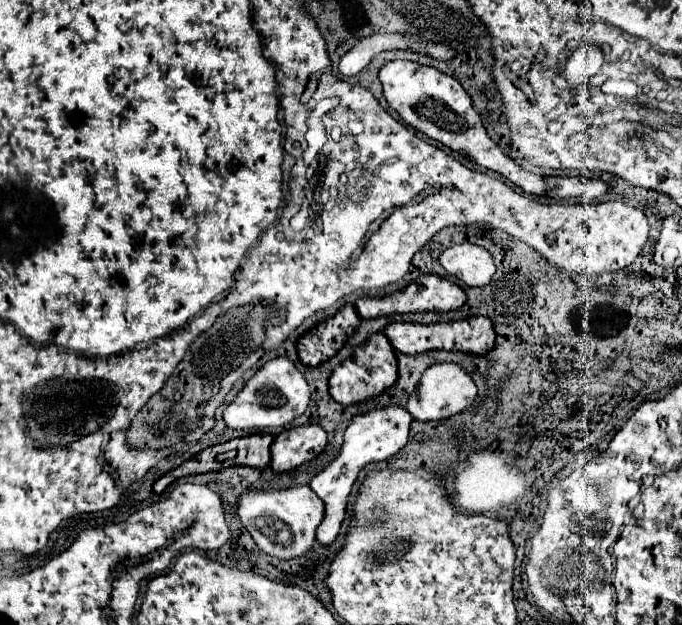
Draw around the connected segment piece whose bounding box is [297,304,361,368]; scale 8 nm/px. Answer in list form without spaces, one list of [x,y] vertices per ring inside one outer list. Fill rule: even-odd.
[[[347,304],[327,322],[317,324],[311,332],[301,336],[297,342],[301,364],[315,368],[325,360],[333,358],[347,344],[347,340],[357,332],[359,324],[361,320],[357,316],[357,310],[351,304]]]

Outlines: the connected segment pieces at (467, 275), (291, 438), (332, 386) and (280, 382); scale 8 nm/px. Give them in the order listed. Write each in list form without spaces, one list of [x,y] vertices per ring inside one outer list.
[[[457,244],[439,256],[439,264],[449,276],[457,276],[467,286],[485,286],[495,274],[491,254],[483,246]]]
[[[299,426],[281,432],[271,444],[271,468],[291,472],[305,462],[315,460],[327,446],[327,434],[321,426]]]
[[[375,334],[355,350],[353,358],[345,360],[341,366],[335,368],[335,372],[329,378],[329,394],[333,396],[335,402],[343,406],[353,406],[383,394],[395,382],[397,382],[397,354],[383,334]]]
[[[273,358],[265,362],[259,372],[245,384],[235,400],[225,408],[223,420],[229,428],[261,432],[273,426],[285,426],[305,412],[309,406],[309,384],[303,374],[287,358]]]

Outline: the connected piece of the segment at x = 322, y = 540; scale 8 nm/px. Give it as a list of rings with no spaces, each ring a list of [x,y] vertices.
[[[389,406],[389,408],[367,412],[363,416],[355,416],[353,422],[347,426],[341,454],[329,466],[325,466],[323,472],[313,476],[313,480],[309,484],[313,488],[313,492],[325,502],[325,520],[321,522],[321,528],[317,530],[317,542],[319,544],[329,546],[331,542],[335,542],[335,538],[341,532],[341,524],[345,520],[345,508],[347,508],[349,492],[351,492],[359,472],[367,464],[389,460],[391,456],[395,456],[407,444],[411,420],[413,418],[409,416],[409,412],[405,412],[405,408]]]

